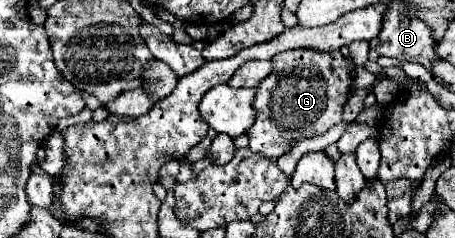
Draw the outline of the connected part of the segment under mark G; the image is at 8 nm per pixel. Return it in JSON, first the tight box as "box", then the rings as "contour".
{"box":[247,50,351,158],"contour":[[[291,50],[271,58],[273,70],[257,86],[253,108],[257,110],[255,124],[247,130],[249,148],[267,158],[279,158],[303,138],[325,134],[331,126],[341,122],[343,106],[351,90],[349,62],[339,50]]]}

